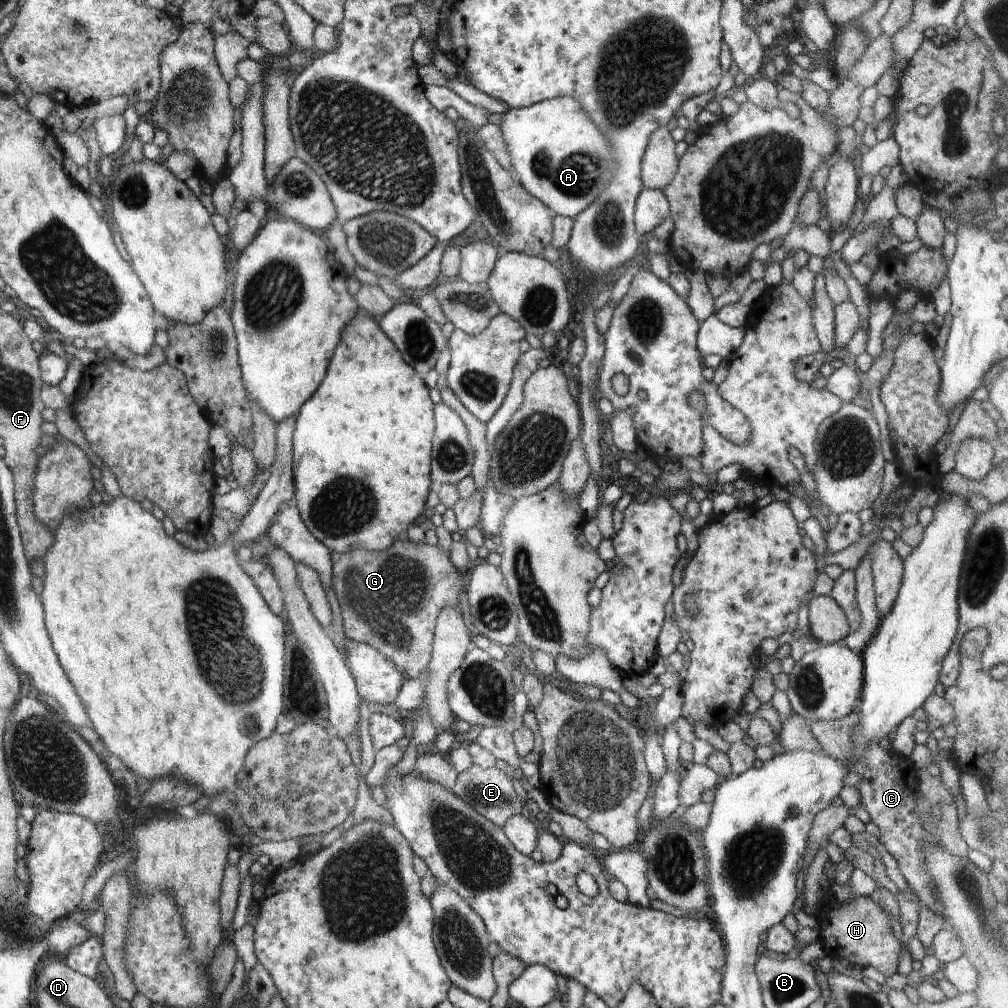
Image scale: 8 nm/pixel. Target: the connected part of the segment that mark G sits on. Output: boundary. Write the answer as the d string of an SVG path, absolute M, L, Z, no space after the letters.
M405 535L397 538L388 550L382 551L368 551L368 550L352 550L348 553L336 553L332 552L332 570L334 576L332 576L332 586L334 587L334 592L338 597L338 602L340 603L340 609L342 612L342 625L344 626L344 635L354 641L361 641L362 643L367 643L369 646L372 646L376 652L380 652L380 654L384 654L394 666L398 666L402 673L404 674L404 678L406 680L412 680L412 678L418 678L424 670L426 670L426 666L428 666L428 662L430 662L432 658L432 650L433 650L433 637L435 634L436 620L438 616L440 616L440 612L444 610L444 606L454 606L454 608L458 608L460 611L460 593L461 587L463 586L463 578L459 573L459 570L454 567L452 564L448 554L437 546L429 546L424 543L414 543L410 542Z

